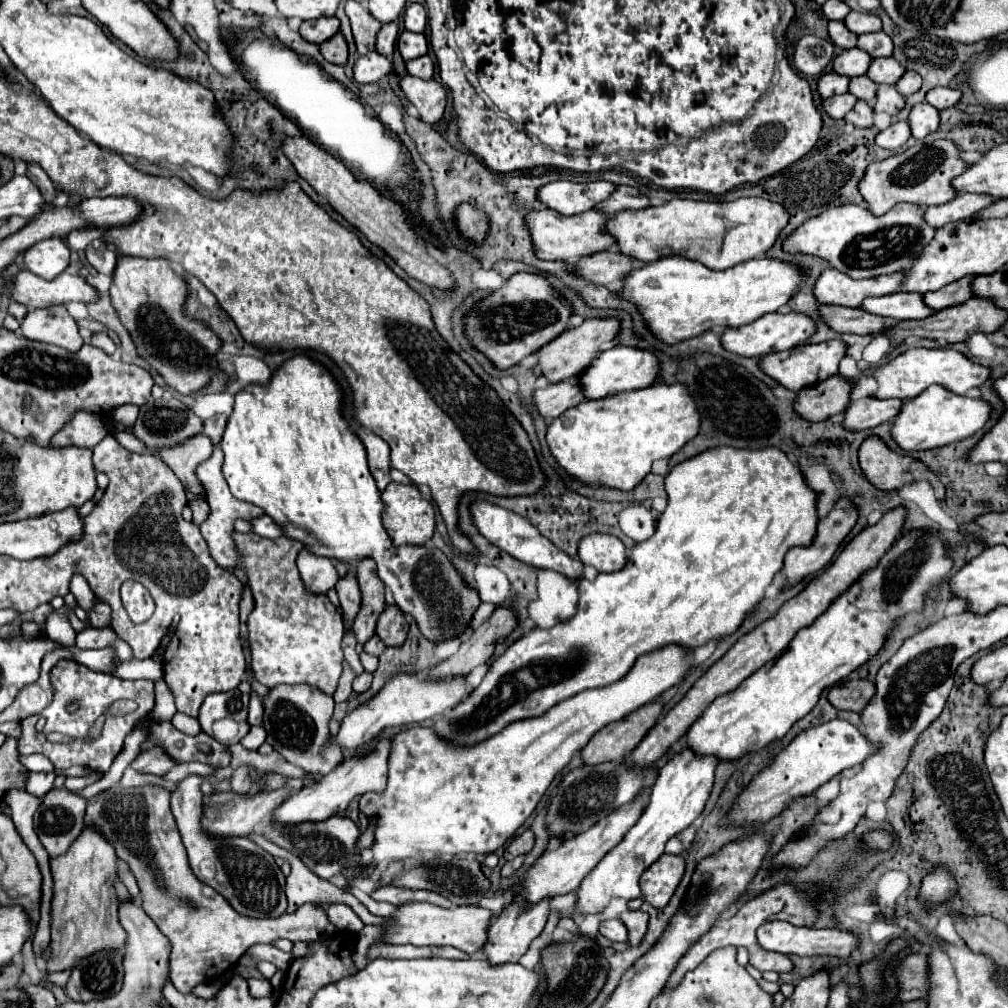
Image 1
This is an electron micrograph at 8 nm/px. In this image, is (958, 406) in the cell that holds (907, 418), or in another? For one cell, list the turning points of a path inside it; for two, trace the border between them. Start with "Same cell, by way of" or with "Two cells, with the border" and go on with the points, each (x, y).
Same cell, by way of (934, 418)

